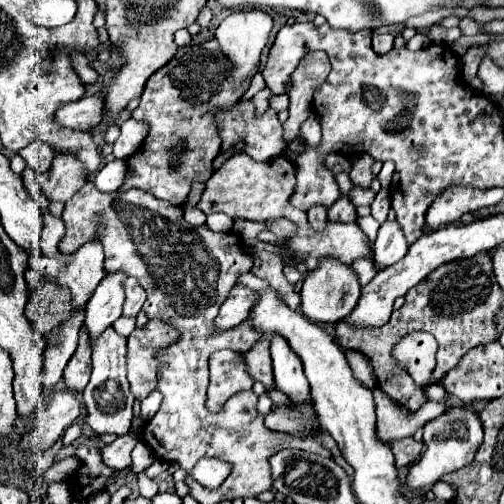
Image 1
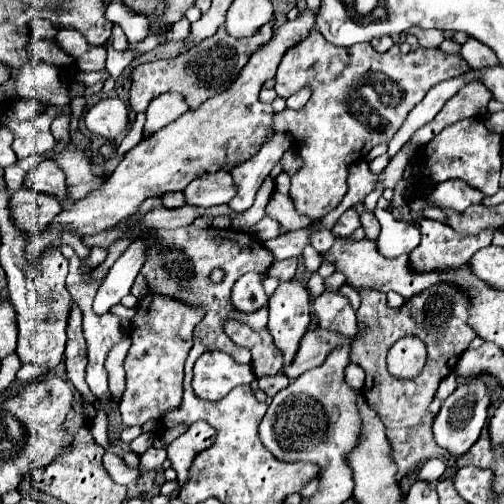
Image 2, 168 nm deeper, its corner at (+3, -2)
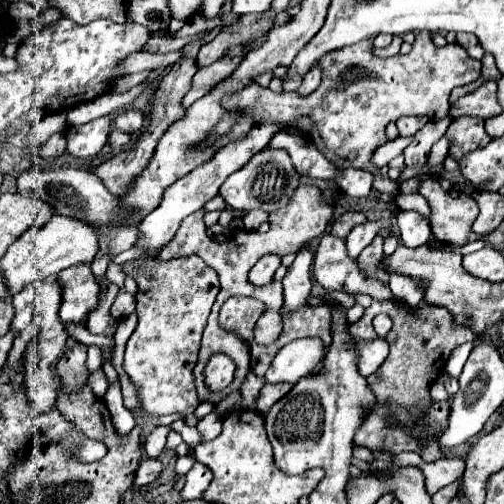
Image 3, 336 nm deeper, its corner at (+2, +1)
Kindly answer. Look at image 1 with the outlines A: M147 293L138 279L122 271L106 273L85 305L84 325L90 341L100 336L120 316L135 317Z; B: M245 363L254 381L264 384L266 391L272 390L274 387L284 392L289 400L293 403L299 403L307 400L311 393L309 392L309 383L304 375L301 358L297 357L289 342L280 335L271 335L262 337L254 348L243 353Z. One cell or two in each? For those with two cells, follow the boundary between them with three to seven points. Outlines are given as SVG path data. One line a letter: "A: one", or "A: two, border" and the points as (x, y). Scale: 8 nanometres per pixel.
A: two, border (128, 276), (123, 283), (123, 315)
B: two, border (270, 336), (269, 351), (272, 362), (272, 378), (275, 386)

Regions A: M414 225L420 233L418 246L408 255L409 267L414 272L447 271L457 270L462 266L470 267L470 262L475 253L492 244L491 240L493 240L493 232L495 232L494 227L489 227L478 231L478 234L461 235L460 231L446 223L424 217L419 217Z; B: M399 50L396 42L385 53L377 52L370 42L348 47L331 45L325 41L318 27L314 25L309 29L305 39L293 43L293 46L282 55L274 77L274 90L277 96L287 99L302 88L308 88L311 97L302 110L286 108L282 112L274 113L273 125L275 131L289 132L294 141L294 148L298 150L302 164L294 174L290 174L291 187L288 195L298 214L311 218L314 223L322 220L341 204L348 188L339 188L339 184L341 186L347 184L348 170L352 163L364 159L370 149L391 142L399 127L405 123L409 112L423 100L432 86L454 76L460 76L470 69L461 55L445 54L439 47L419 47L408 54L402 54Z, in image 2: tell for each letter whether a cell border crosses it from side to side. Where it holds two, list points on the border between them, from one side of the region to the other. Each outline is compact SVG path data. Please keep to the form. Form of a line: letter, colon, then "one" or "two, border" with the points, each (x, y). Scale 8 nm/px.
A: one
B: one

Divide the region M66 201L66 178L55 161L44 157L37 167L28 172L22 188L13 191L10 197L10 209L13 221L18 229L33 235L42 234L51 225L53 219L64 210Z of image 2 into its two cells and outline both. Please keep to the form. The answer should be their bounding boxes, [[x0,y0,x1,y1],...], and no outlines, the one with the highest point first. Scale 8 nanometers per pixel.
[[24,157,66,201],[10,185,64,235]]

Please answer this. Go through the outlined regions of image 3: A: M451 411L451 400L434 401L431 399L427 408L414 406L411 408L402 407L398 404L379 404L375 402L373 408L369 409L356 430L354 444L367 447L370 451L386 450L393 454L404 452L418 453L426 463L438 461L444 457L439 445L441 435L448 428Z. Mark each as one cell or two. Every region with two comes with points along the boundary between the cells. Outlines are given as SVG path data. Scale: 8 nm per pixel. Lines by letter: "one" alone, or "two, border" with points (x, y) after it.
A: one

